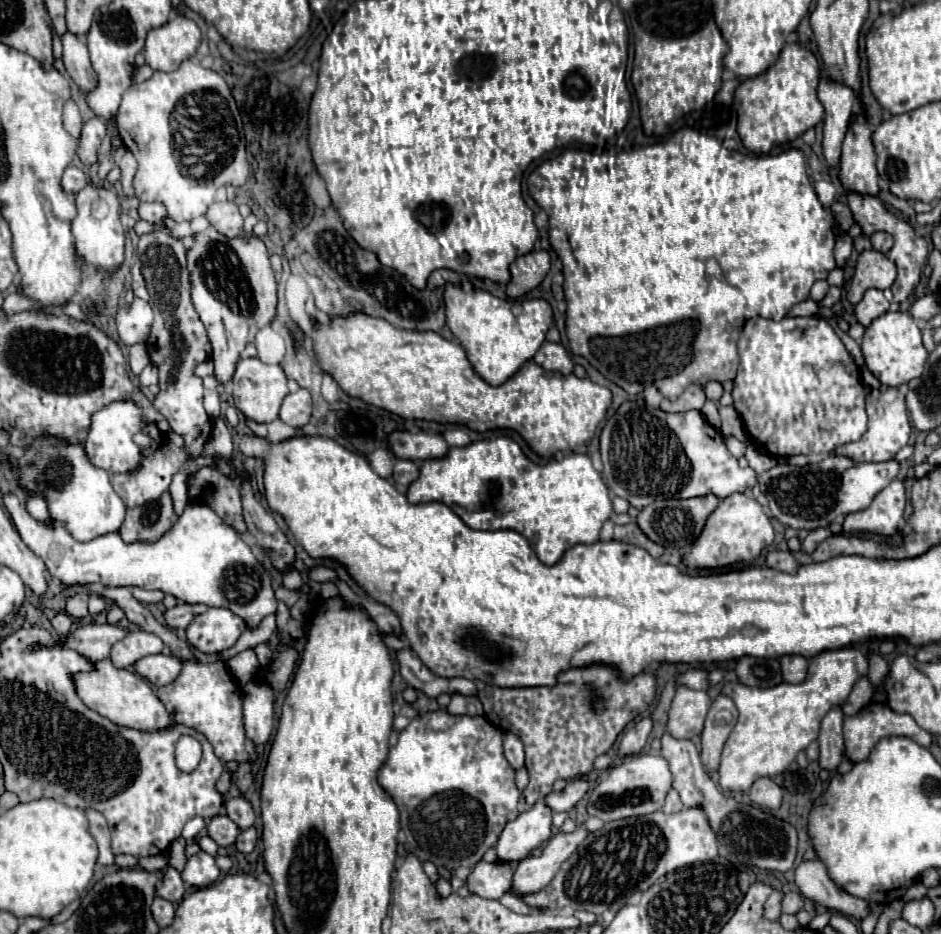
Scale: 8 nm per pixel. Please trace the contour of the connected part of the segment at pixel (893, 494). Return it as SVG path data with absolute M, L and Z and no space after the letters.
M892 480L884 490L876 494L872 504L860 512L852 512L844 520L844 532L876 532L894 534L898 522L902 520L906 504L904 484Z

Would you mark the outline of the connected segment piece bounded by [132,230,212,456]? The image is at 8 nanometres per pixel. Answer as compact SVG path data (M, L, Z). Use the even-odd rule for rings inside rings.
M168 230L140 236L140 242L134 252L134 264L132 264L132 292L134 296L148 300L154 310L154 324L152 324L150 338L146 342L150 360L160 370L160 394L154 400L154 408L168 420L170 428L184 438L184 448L188 450L188 454L198 456L210 438L212 418L206 414L204 404L202 404L202 378L194 376L192 370L196 364L208 360L212 350L210 350L210 342L206 336L206 328L200 316L196 314L192 298L190 298L188 272L186 272L186 248L178 238L172 238Z

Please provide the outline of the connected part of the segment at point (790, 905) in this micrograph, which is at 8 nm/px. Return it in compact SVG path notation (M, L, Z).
M788 892L788 894L784 896L784 900L782 900L782 912L786 912L786 914L796 914L796 912L800 912L802 908L804 908L804 898L802 898L800 894Z

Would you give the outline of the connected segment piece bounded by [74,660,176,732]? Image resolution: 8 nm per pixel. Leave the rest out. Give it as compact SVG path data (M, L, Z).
M102 660L102 664L96 664L94 670L74 676L74 682L76 682L76 692L78 692L80 700L90 710L96 710L100 716L106 716L116 726L134 728L140 732L156 732L156 730L176 726L172 714L152 692L148 682L142 676L138 676L136 672L116 668L110 660Z

